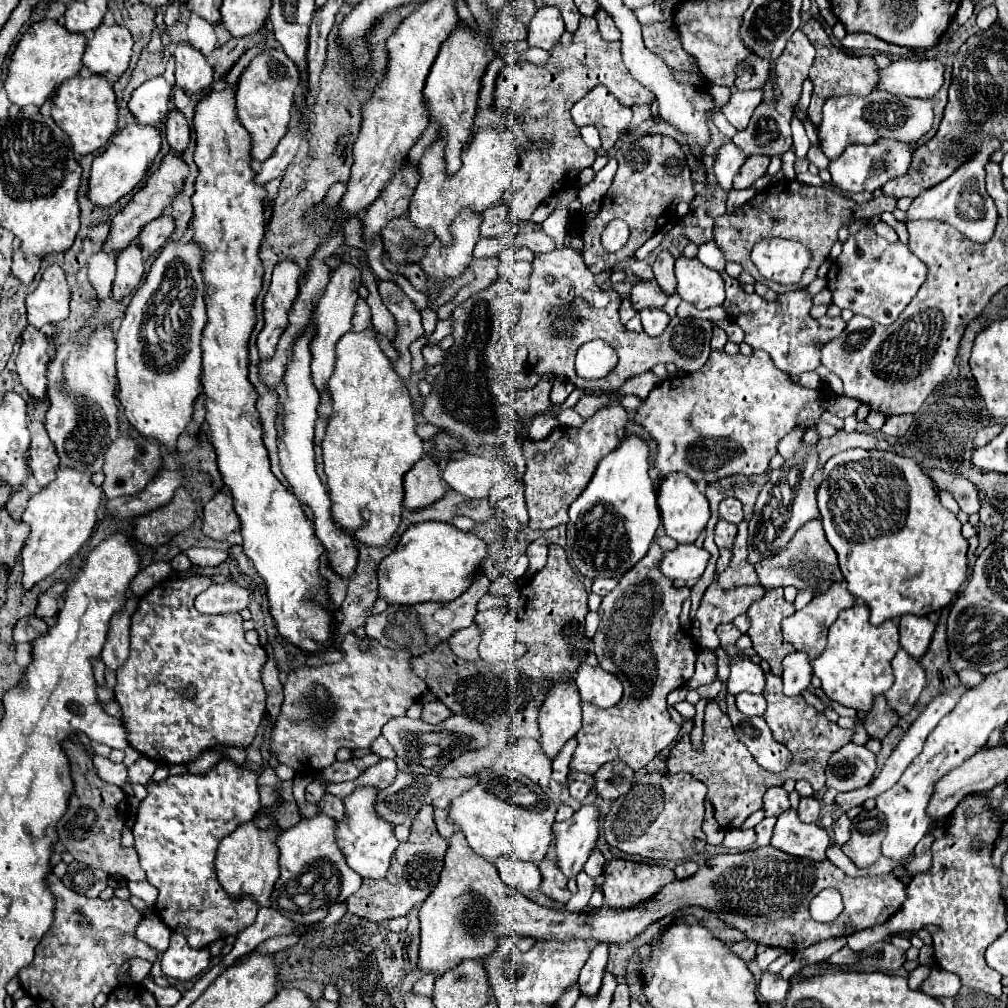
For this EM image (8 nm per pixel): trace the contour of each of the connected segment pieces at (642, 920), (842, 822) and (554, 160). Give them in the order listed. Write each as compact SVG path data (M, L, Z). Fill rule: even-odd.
M460 831L446 843L448 851L444 855L438 885L420 905L420 969L436 971L436 975L442 975L464 959L482 959L490 955L496 949L498 939L506 935L628 943L644 933L650 923L694 905L712 909L728 927L746 933L746 937L756 943L796 951L822 939L848 937L856 931L886 923L892 913L900 909L900 903L904 903L906 887L892 873L852 879L828 859L816 863L786 855L768 845L736 855L714 855L706 859L698 873L684 881L668 883L656 899L650 899L644 907L636 907L636 911L608 911L608 907L602 907L598 913L566 913L536 905L508 887L500 879L496 867L468 847ZM828 885L842 893L844 911L832 923L818 923L810 917L808 903L812 893L820 893Z
M840 815L834 821L832 829L834 829L834 841L836 841L836 845L842 845L844 841L848 841L848 835L850 835L850 819L846 815Z
M582 17L580 27L572 35L572 43L562 45L562 41L558 41L550 49L550 59L546 63L536 65L516 61L500 69L494 105L504 109L504 113L510 113L510 129L514 131L516 145L520 149L522 169L530 175L526 185L518 189L508 203L508 209L518 219L528 221L534 209L552 197L556 189L574 185L580 171L592 167L596 159L594 149L582 141L580 131L570 117L570 109L596 85L616 91L616 99L628 107L652 103L652 95L648 95L648 91L644 91L644 87L628 75L628 69L620 59L620 43L604 41L598 33L594 17Z

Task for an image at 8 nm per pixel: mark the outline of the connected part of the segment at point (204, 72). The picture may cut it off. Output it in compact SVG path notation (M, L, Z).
M178 43L174 49L176 57L176 85L182 87L188 95L206 91L212 85L212 67L206 57L198 51L192 51L188 43Z

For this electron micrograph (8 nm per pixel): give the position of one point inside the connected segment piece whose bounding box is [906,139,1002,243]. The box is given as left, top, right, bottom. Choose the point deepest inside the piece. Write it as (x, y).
(943, 202)

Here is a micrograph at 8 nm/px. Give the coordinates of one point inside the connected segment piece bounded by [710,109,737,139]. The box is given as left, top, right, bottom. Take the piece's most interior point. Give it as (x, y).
(717, 118)

